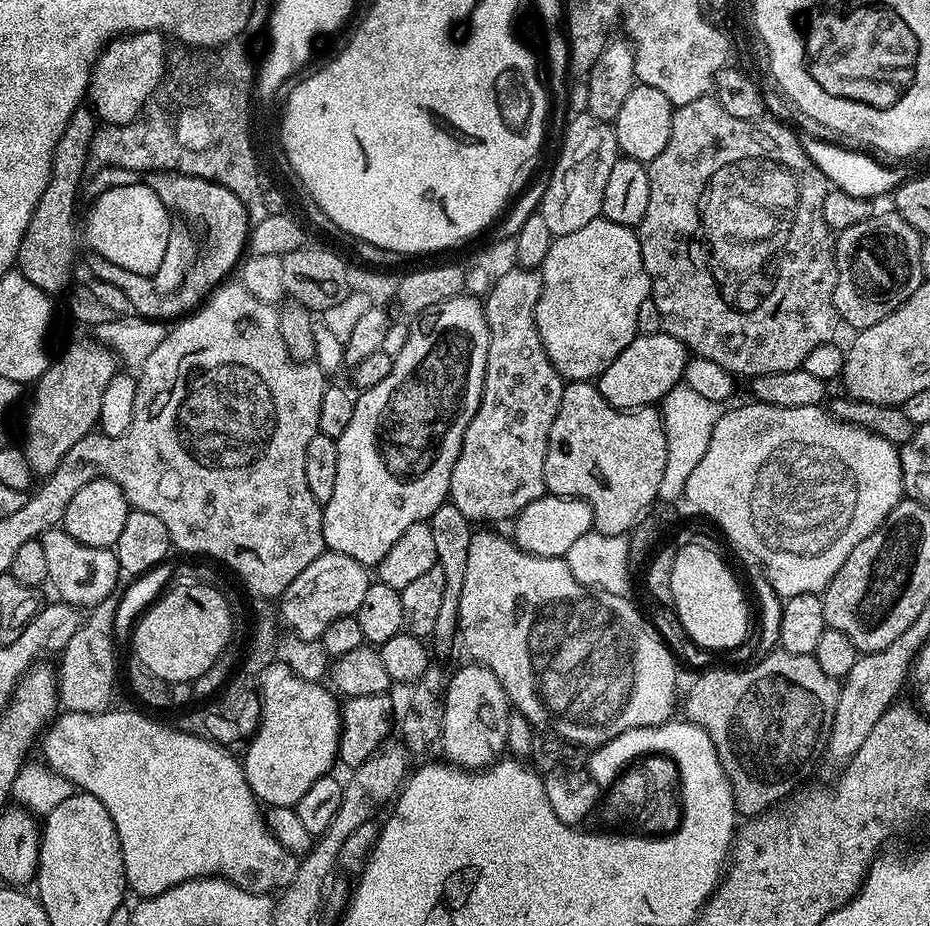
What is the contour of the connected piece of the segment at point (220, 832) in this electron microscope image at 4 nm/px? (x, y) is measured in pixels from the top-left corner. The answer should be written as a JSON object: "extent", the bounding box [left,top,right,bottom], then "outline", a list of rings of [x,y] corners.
{"extent":[43,711,297,898],"outline":[[[61,711],[53,719],[43,733],[44,756],[43,763],[53,768],[59,776],[64,776],[79,791],[89,792],[106,810],[110,810],[110,818],[114,818],[114,826],[118,830],[118,838],[122,841],[122,858],[124,859],[124,878],[129,889],[137,892],[137,897],[147,898],[162,894],[166,889],[178,886],[187,880],[193,880],[199,876],[222,876],[231,884],[237,884],[251,892],[261,894],[271,893],[271,888],[279,889],[287,886],[296,874],[297,857],[286,851],[274,838],[274,834],[268,829],[268,821],[262,811],[262,805],[250,790],[250,786],[244,777],[244,766],[239,759],[231,756],[227,747],[213,743],[212,740],[203,735],[192,736],[191,731],[181,731],[179,727],[167,728],[156,720],[151,720],[143,711],[140,712],[69,712]]]}

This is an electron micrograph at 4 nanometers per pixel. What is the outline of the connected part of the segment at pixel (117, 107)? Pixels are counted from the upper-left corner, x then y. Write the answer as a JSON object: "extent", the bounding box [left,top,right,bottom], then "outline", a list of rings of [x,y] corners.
{"extent":[90,32,166,124],"outline":[[[134,32],[109,40],[104,45],[90,81],[90,100],[92,96],[94,111],[103,123],[129,124],[147,107],[152,90],[166,70],[164,40],[159,32]]]}

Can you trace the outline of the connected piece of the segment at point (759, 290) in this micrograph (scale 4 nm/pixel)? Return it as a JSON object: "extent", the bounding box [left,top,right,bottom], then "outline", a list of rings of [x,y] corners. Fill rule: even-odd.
{"extent":[638,94,838,378],"outline":[[[712,94],[676,108],[672,113],[670,142],[666,142],[666,150],[662,150],[658,158],[649,160],[646,164],[650,178],[650,202],[638,225],[642,262],[646,266],[650,285],[650,304],[651,307],[656,307],[656,312],[660,315],[659,327],[668,336],[678,338],[678,342],[682,342],[693,357],[716,362],[736,378],[789,372],[803,365],[806,354],[810,354],[814,346],[822,346],[837,339],[838,317],[834,306],[836,249],[834,233],[826,226],[826,218],[822,218],[822,202],[826,202],[830,183],[826,174],[807,156],[801,137],[795,136],[786,125],[768,119],[733,118],[731,114],[726,114],[726,110],[722,110]]]}

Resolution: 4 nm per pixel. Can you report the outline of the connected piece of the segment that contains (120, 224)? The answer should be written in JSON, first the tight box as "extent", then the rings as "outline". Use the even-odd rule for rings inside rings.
{"extent":[82,184,173,278],"outline":[[[145,184],[120,185],[95,197],[88,212],[88,225],[85,228],[83,225],[82,232],[88,235],[88,244],[95,255],[120,266],[133,277],[152,278],[170,255],[168,240],[173,230],[169,205],[160,204],[159,194]]]}

